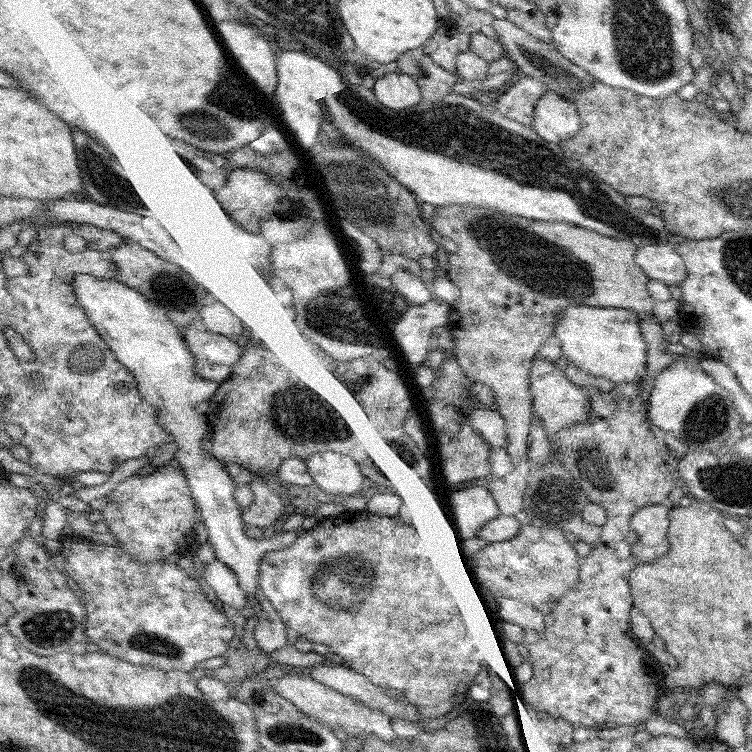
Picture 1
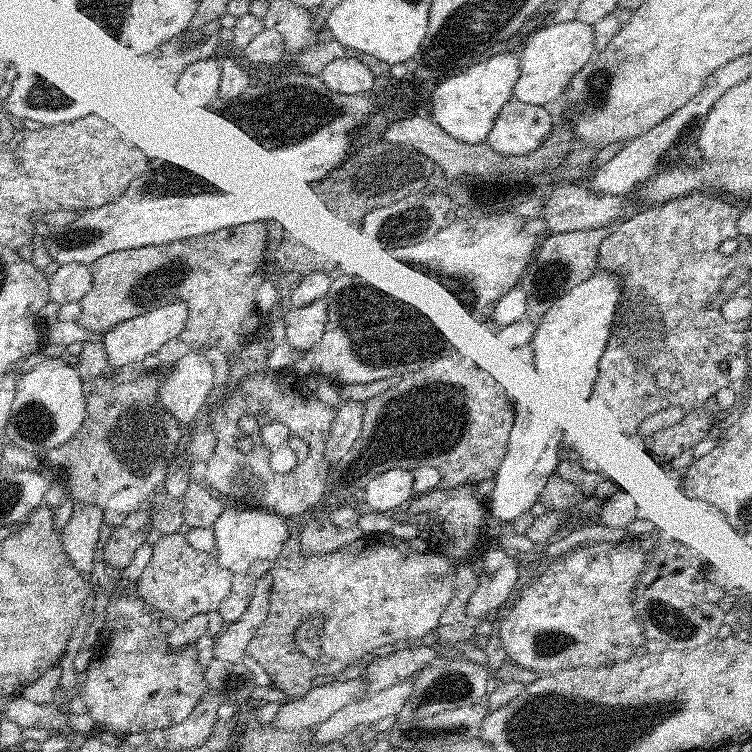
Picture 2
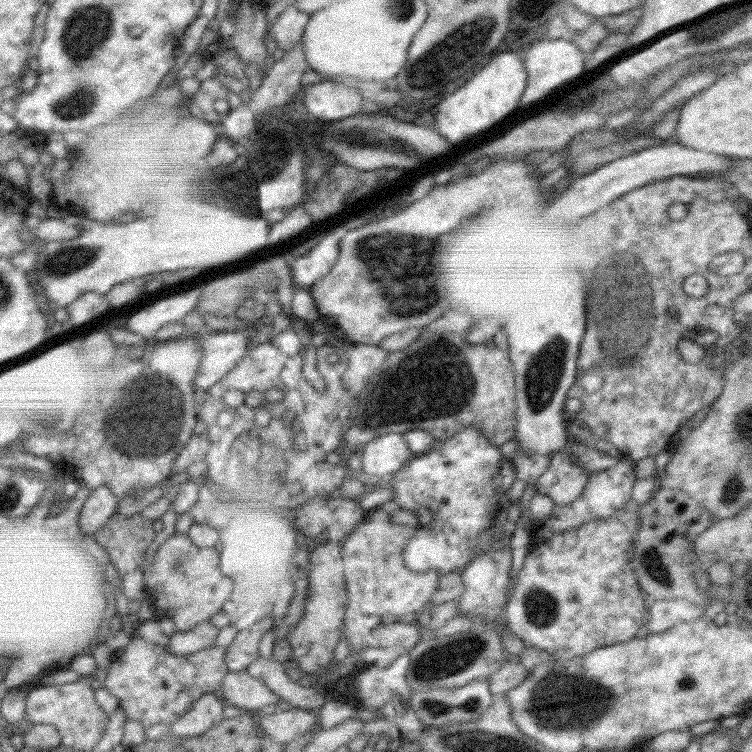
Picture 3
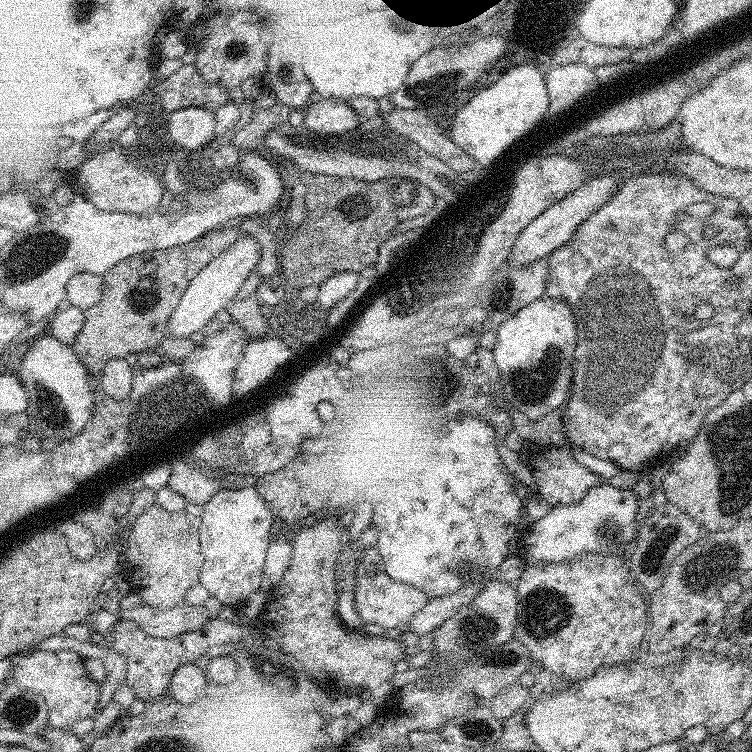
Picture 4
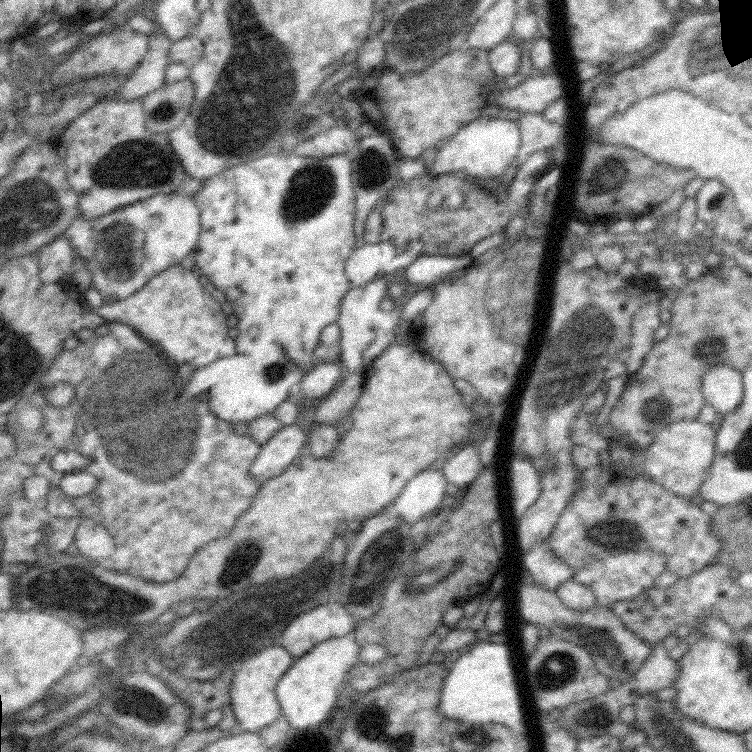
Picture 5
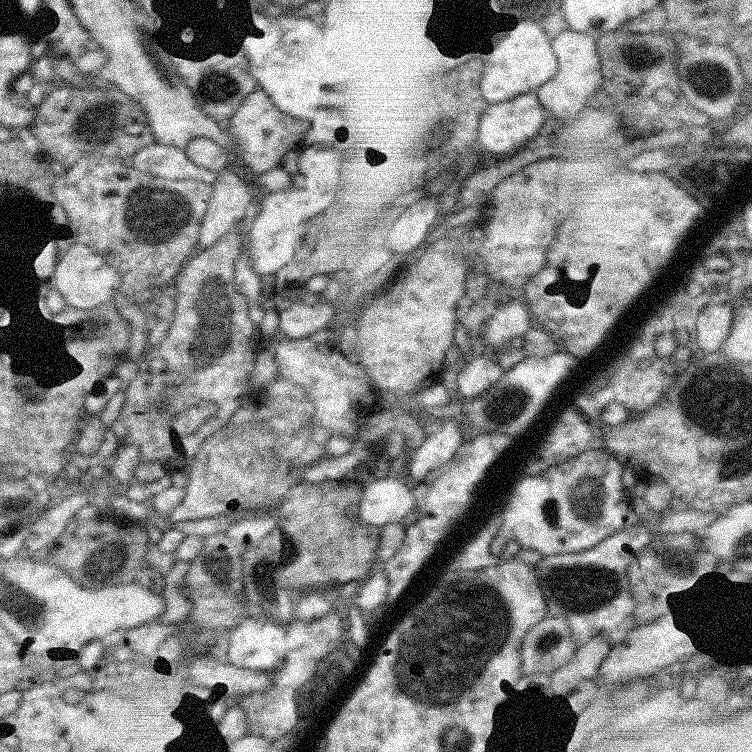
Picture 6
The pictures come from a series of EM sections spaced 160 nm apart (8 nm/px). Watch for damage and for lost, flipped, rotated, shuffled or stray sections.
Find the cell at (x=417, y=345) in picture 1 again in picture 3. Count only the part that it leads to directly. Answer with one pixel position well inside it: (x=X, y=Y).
(x=315, y=264)

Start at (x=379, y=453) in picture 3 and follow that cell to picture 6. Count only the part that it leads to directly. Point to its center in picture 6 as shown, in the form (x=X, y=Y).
(x=385, y=503)

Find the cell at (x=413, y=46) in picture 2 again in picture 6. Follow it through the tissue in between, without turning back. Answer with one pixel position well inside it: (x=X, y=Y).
(x=307, y=71)

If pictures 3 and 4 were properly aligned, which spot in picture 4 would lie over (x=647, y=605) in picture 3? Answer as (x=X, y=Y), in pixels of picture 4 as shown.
(x=646, y=617)

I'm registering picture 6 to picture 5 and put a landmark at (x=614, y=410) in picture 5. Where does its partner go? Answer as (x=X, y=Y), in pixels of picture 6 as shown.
(x=146, y=330)

